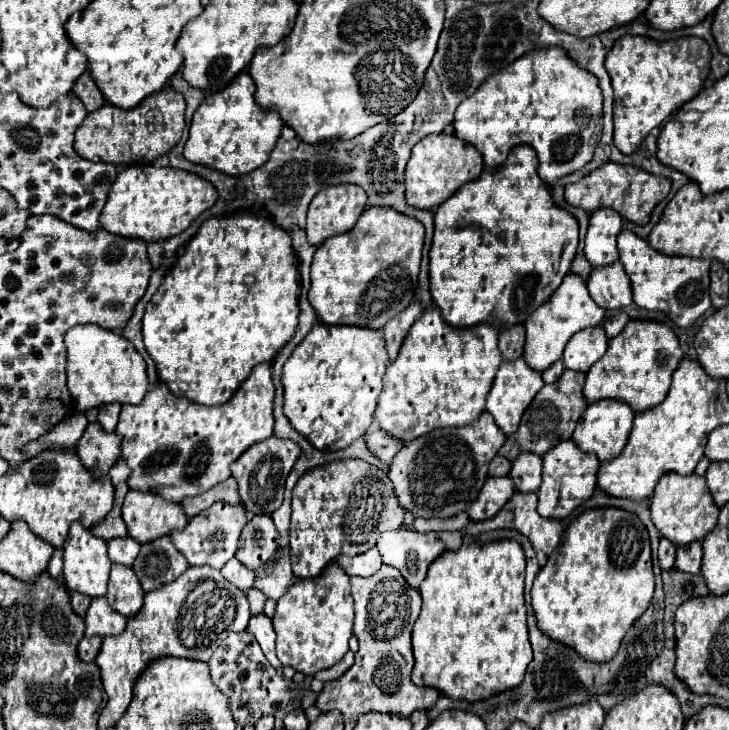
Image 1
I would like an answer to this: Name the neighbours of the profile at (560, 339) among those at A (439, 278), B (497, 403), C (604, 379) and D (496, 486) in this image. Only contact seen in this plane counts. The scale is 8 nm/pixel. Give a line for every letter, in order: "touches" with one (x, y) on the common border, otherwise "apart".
A: touches (547, 301)
B: touches (531, 367)
C: apart
D: apart

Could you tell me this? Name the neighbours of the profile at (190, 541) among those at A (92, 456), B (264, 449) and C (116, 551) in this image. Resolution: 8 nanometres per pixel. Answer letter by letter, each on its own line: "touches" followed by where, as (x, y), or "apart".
A: apart
B: touches (246, 510)
C: apart

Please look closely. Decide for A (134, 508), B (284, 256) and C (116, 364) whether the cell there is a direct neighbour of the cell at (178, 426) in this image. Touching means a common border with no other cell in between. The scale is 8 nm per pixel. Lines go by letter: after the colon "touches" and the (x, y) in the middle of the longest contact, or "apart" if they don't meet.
A: touches (155, 494)
B: touches (206, 404)
C: touches (139, 403)

